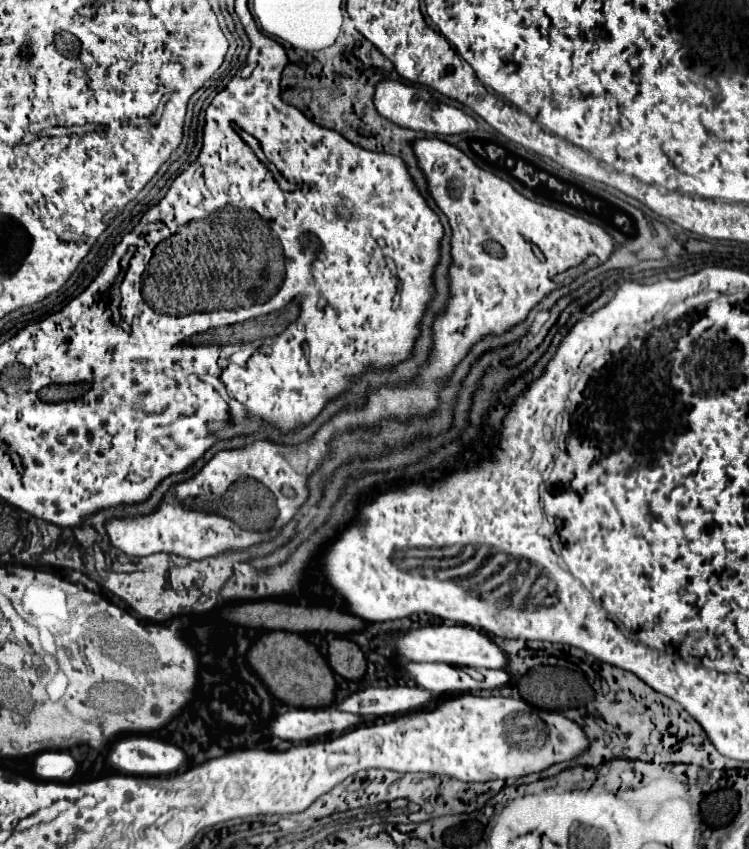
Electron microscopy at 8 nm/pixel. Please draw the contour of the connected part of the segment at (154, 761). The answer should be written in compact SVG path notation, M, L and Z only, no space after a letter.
M132 735L116 743L110 755L112 767L128 775L168 775L176 773L186 761L186 753L170 743Z

